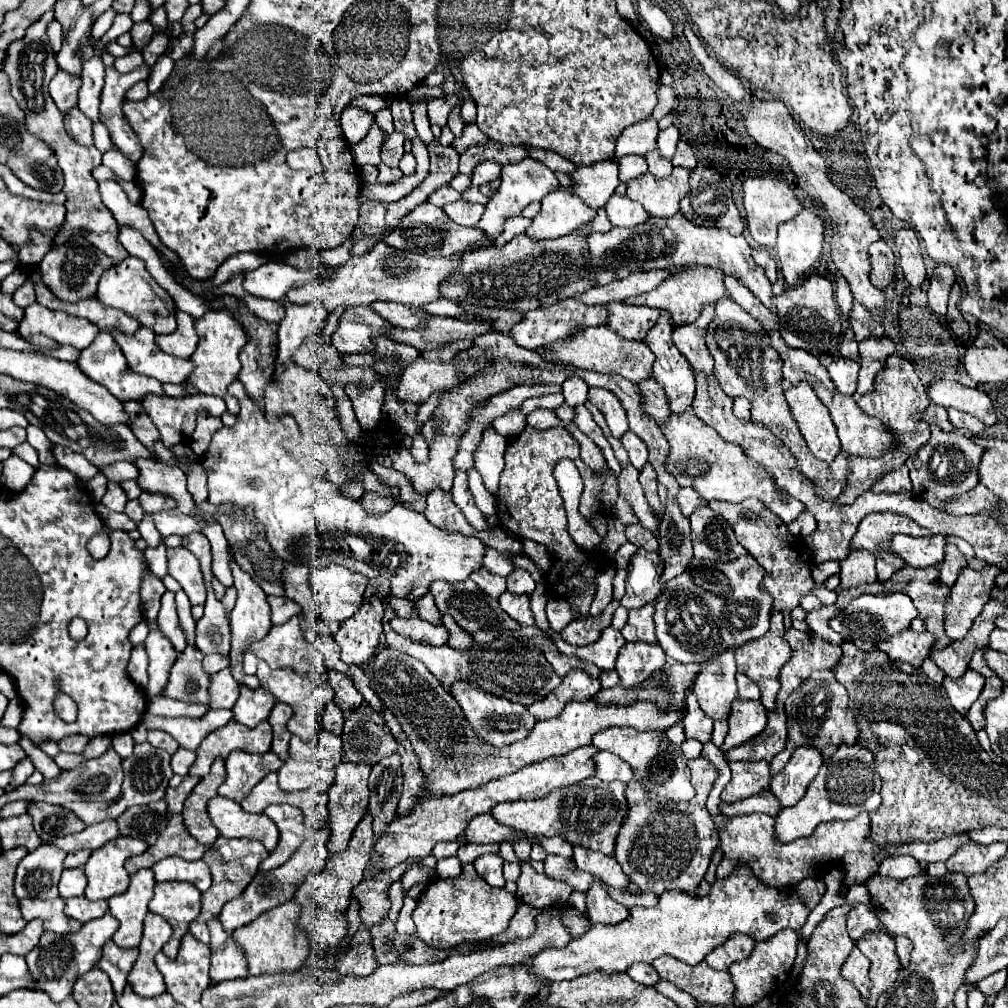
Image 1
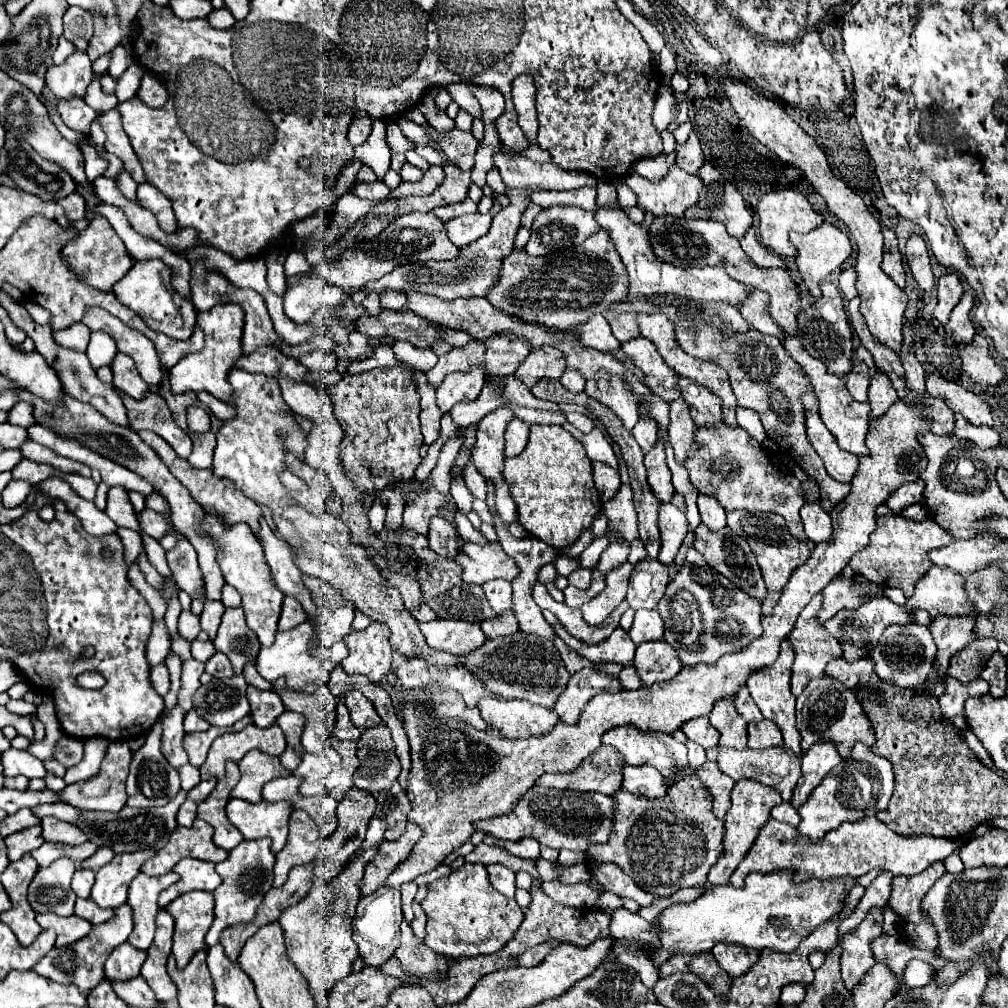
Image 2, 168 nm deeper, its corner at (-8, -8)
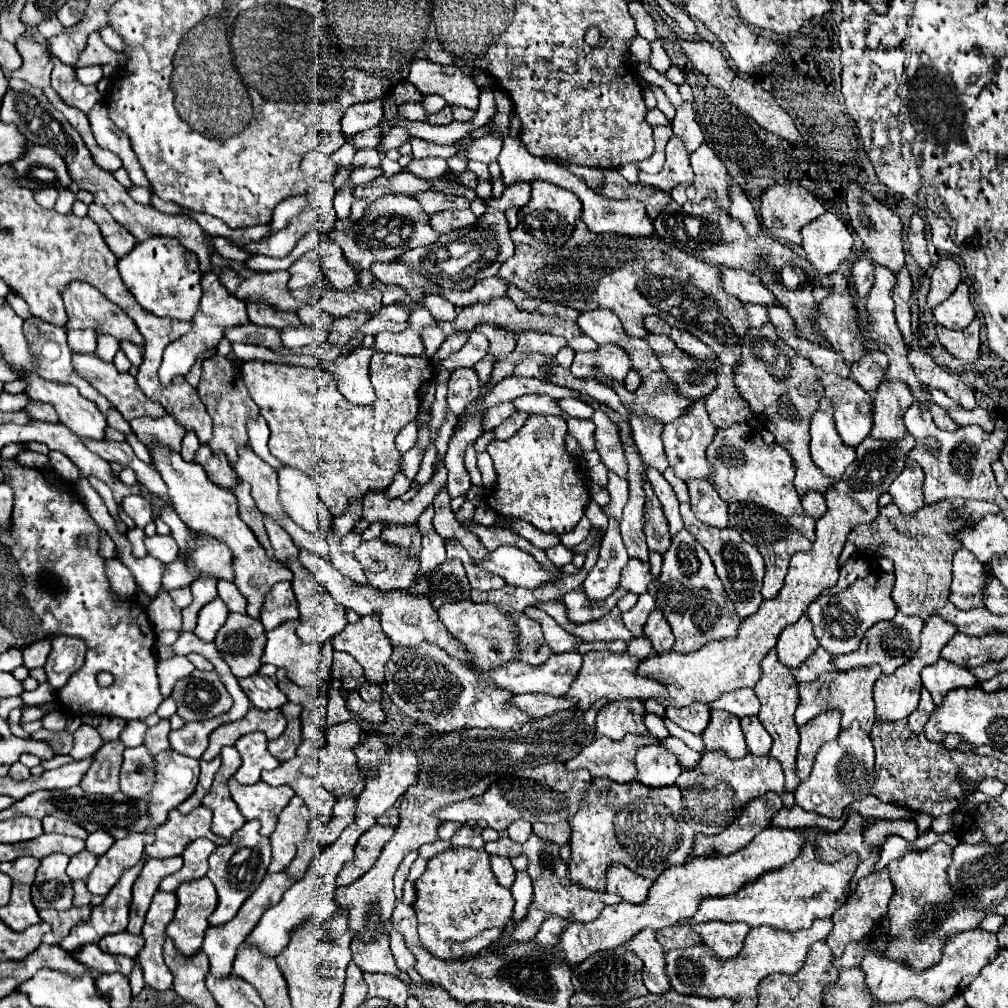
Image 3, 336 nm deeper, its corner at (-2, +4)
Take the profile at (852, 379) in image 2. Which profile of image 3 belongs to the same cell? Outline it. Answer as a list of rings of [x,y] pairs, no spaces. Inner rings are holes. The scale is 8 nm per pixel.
[[[870,350],[850,366],[852,378],[856,380],[856,384],[862,390],[874,392],[874,388],[878,388],[878,380],[884,380],[886,364],[888,364],[888,360],[886,360],[884,352]]]

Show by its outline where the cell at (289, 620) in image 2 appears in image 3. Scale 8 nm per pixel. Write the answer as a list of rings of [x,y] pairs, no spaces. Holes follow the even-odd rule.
[[[278,582],[266,596],[264,608],[262,608],[262,618],[260,622],[264,624],[266,630],[274,630],[286,620],[296,620],[298,618],[298,602],[292,592],[290,582]]]

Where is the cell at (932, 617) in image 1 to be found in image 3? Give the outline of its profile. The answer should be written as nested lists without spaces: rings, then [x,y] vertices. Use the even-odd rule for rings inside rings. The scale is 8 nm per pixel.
[[[964,548],[954,552],[954,570],[950,584],[950,602],[960,610],[980,608],[982,604],[982,580],[986,580],[988,564],[978,564]]]

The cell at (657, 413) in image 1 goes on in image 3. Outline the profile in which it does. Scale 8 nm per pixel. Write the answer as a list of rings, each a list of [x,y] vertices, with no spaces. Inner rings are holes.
[[[694,400],[690,404],[690,408],[674,422],[664,424],[664,432],[662,432],[662,442],[664,442],[664,450],[670,462],[670,468],[676,472],[678,478],[682,480],[690,480],[690,478],[708,478],[710,474],[710,464],[706,460],[706,448],[710,444],[710,440],[714,438],[714,424],[710,422],[710,418],[706,416],[704,410],[704,400]]]

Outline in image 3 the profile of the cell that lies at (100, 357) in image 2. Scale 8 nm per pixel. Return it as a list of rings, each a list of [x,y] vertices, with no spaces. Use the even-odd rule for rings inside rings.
[[[120,342],[120,350],[132,360],[132,366],[140,366],[142,364],[142,350],[134,344],[128,344],[128,342]]]

